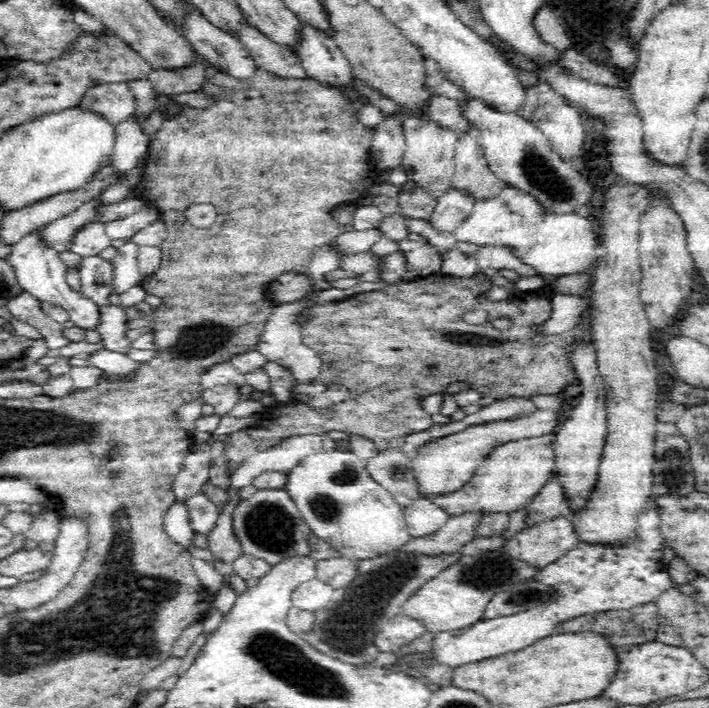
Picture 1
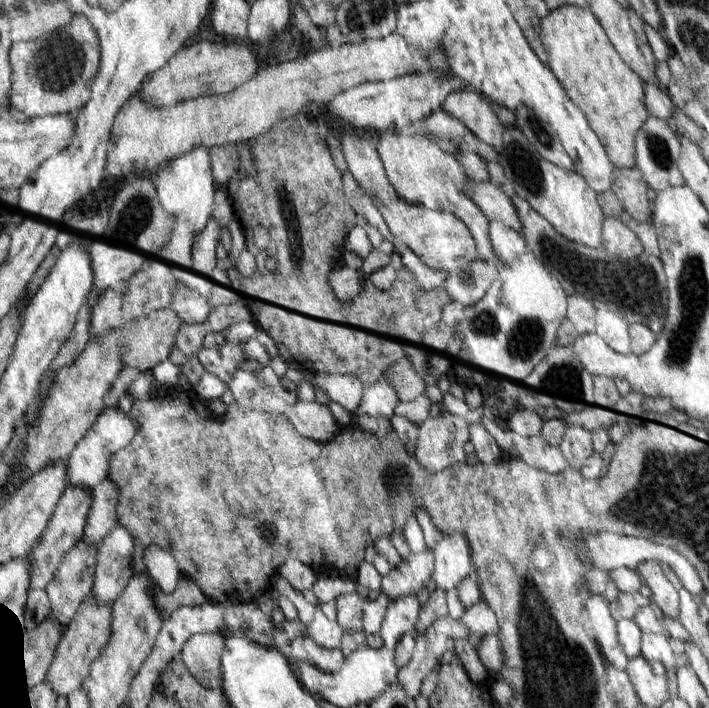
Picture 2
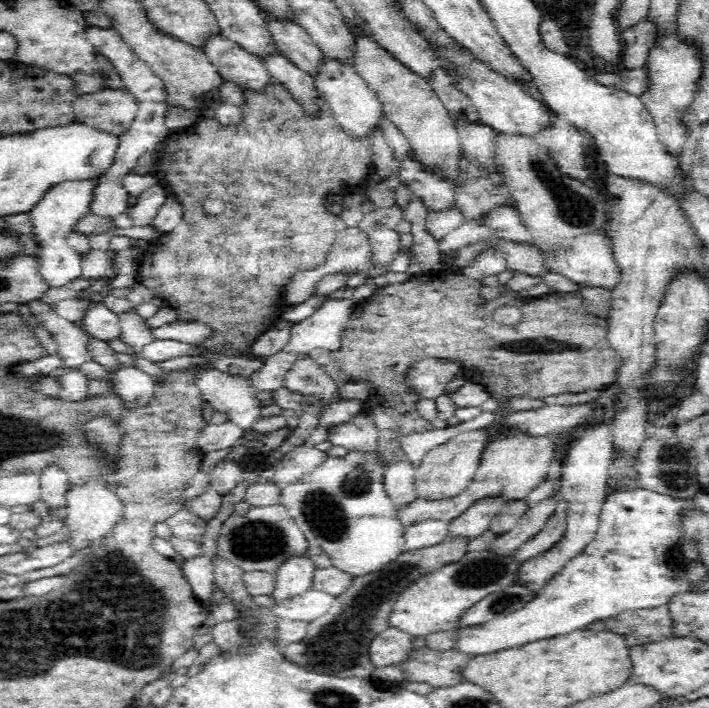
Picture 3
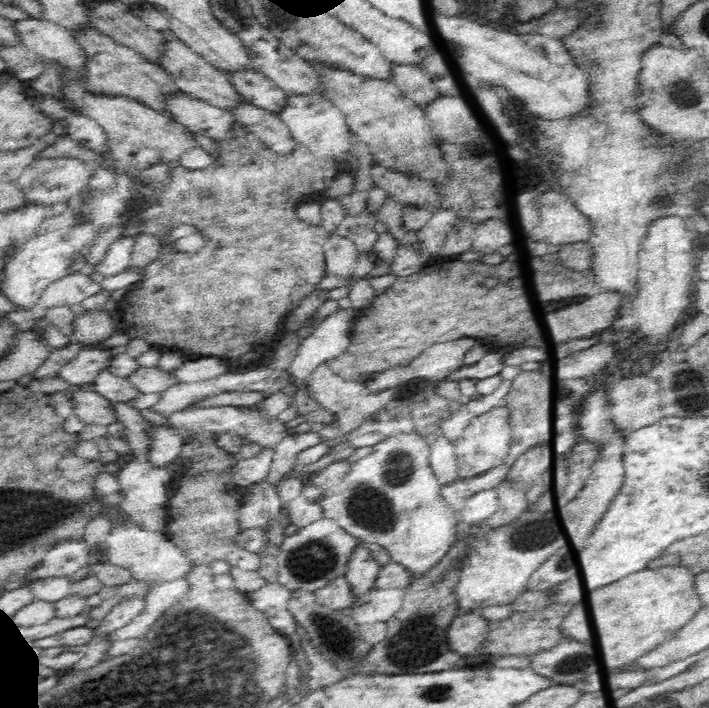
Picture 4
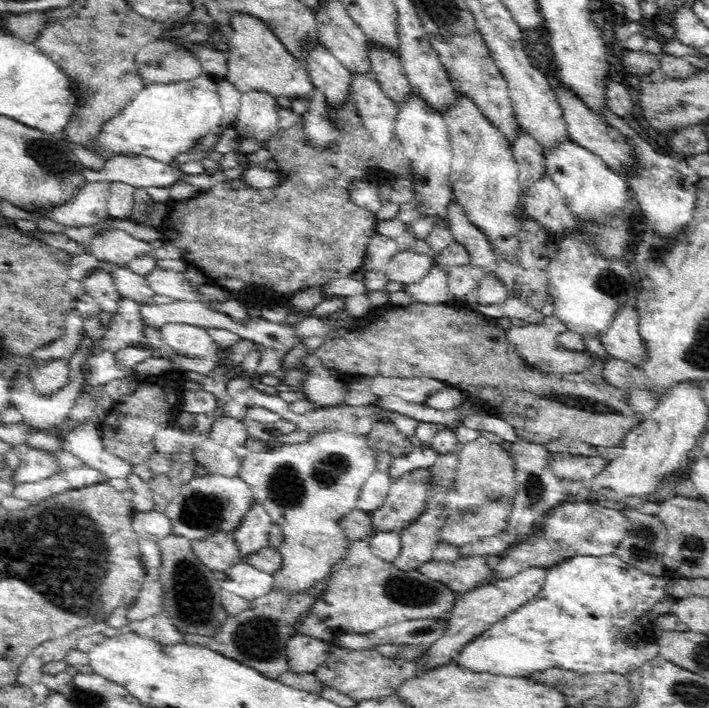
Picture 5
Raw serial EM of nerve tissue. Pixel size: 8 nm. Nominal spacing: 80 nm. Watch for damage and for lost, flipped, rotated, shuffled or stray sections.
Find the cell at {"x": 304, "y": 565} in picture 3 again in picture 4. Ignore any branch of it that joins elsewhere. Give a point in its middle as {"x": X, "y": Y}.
{"x": 363, "y": 568}

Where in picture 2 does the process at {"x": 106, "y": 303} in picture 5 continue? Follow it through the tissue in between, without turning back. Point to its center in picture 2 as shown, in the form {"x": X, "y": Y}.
{"x": 429, "y": 643}

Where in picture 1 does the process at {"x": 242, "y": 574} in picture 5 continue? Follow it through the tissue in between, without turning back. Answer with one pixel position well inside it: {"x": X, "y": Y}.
{"x": 311, "y": 596}

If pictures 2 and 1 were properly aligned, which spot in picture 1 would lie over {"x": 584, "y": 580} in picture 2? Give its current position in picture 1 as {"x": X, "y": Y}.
{"x": 66, "y": 485}

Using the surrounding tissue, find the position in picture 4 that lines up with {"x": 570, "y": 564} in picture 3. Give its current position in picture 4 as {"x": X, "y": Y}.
{"x": 605, "y": 510}

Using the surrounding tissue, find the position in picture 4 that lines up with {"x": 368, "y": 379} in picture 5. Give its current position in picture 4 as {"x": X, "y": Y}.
{"x": 389, "y": 371}

